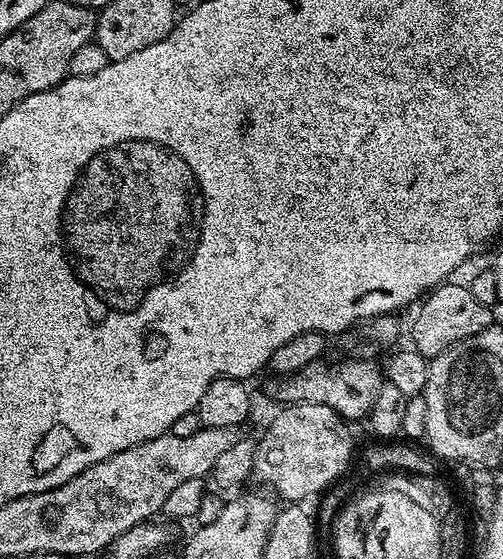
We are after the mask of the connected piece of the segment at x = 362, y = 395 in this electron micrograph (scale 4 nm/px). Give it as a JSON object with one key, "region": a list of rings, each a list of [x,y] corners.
{"region":[[[349,357],[338,365],[325,365],[324,360],[309,363],[299,372],[290,373],[288,377],[269,375],[263,383],[264,393],[280,404],[301,404],[303,402],[319,403],[331,407],[346,422],[354,423],[368,418],[383,384],[383,369],[369,357]]]}

